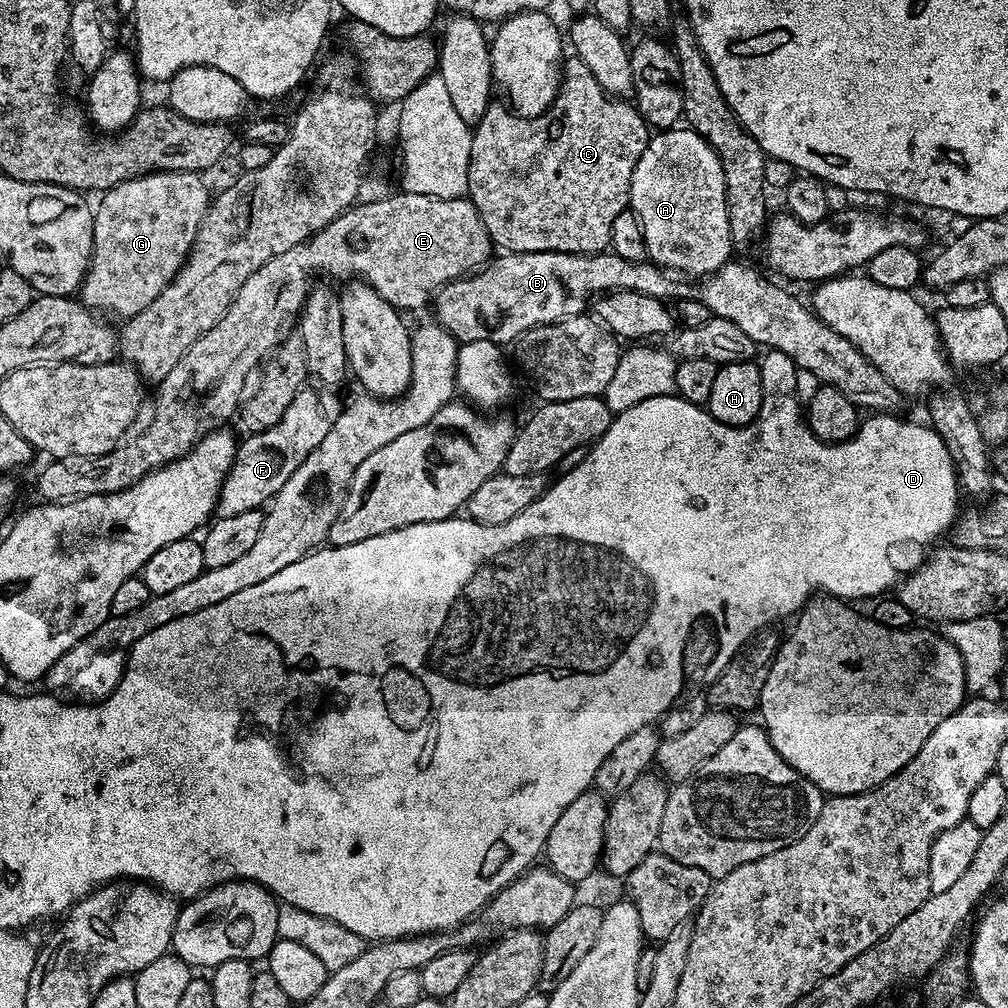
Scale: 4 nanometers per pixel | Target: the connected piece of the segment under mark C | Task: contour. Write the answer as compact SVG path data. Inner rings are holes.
M579 58L565 59L562 64L560 77L560 91L552 107L543 116L535 118L521 118L513 114L503 103L493 102L488 106L488 112L472 128L470 142L470 170L468 171L468 195L472 205L478 210L482 222L488 231L488 237L497 249L505 253L510 252L573 252L583 256L591 256L593 252L605 251L612 243L612 227L614 218L622 214L629 207L628 191L630 178L634 174L634 166L638 166L638 158L642 158L642 150L646 150L650 139L650 126L642 118L635 103L624 98L613 98L598 86L598 78L590 74L586 62Z

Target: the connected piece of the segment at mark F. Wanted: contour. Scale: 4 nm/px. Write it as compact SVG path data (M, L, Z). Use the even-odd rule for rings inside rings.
M301 390L296 395L278 426L245 435L245 440L239 441L236 461L232 463L216 503L216 516L231 518L233 514L242 514L242 510L263 509L274 498L274 494L286 486L290 474L294 474L294 470L306 462L310 450L316 449L322 443L322 438L330 434L330 426L334 426L341 414L341 401L331 400L328 396L320 400L318 393L308 391Z

